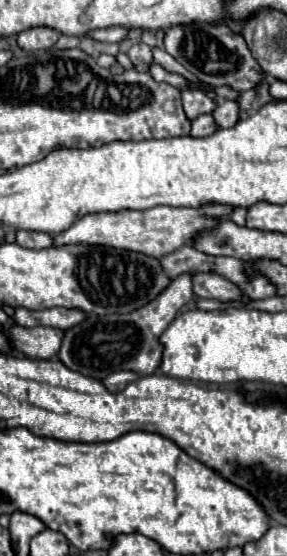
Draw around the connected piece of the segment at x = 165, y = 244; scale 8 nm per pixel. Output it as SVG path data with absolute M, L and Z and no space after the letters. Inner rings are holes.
M155 206L149 210L119 210L119 212L97 212L97 214L85 214L81 216L71 228L59 232L53 236L53 246L65 246L65 244L93 244L93 246L109 246L109 248L117 248L117 250L133 250L133 252L141 252L147 256L155 256L155 258L163 258L175 250L179 250L179 246L185 246L191 242L191 238L195 238L195 234L203 228L211 228L217 224L219 218L229 218L231 214L231 206L201 206L199 210L195 208L171 208L171 206Z

